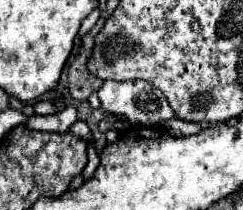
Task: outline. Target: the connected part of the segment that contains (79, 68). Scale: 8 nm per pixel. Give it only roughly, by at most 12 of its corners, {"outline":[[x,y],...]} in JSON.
{"outline":[[101,25],[83,37],[69,67],[69,91],[83,101],[103,85],[91,75],[87,61]]}

